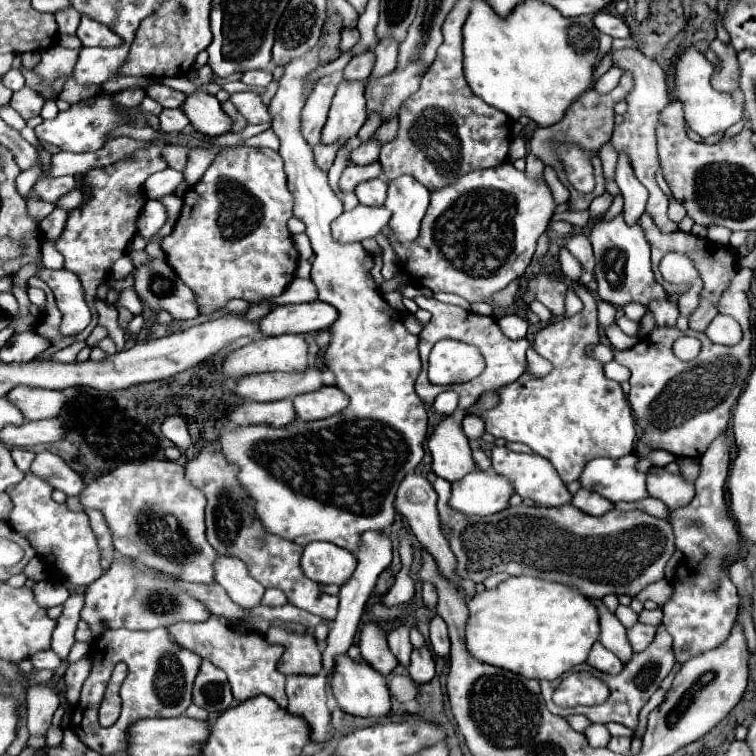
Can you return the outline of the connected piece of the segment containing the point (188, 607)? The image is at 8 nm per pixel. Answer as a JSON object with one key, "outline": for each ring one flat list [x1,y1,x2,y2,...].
{"outline":[[117,558,99,580,87,586,85,608,81,610,81,620,91,626,93,638,99,638,109,628,127,628,123,624,143,624,143,630,151,630,171,626,177,620,199,622,207,620,209,616,211,612,199,600,193,600,171,582,137,570,129,558]]}

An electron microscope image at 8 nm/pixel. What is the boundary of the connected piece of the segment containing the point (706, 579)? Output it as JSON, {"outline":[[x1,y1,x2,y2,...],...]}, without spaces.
{"outline":[[719,434,707,452,701,456,701,474,695,480,697,494,685,508,671,510,675,546,683,553,675,578,673,598,663,604,663,624,673,636,673,652,677,662,685,662,697,654,723,644,735,624,739,610,739,594,729,580,725,556,735,556,741,550,741,540,733,518,725,504,725,480,729,472,729,434]]}

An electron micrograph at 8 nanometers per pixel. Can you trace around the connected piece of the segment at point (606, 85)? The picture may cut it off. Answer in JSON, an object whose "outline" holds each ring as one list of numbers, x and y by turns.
{"outline":[[611,66,599,80,597,80,597,84,595,84,595,92,597,94,607,94,607,92,611,92,617,84,619,84,619,78,621,78,621,70,617,66]]}

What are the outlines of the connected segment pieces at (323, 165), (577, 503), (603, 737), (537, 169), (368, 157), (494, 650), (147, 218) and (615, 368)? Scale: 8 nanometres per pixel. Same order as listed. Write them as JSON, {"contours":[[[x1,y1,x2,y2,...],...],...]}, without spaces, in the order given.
{"contours":[[[317,144,313,150,315,150,315,164,319,170,323,172,329,172,333,160,335,160,335,154,337,154,337,148,339,146,323,146,323,144]],[[585,488,577,490,577,494,573,496,573,502,571,504,575,508,591,514,591,516,601,516,601,514,605,514,605,512,609,512,613,508,613,504,609,500,605,500,597,492,589,492]],[[591,724,585,730,585,736,591,746,607,746,607,742,611,738,611,734,604,724]],[[527,154,527,168,525,168,525,172,529,176,533,176,533,178,539,178,543,174,543,162,537,156]],[[373,135,367,142,362,143,359,148,355,148,351,152,351,162,357,164,357,166,365,166,365,164,371,164,379,158,381,150,381,144,377,141,375,135]],[[517,576,501,582,497,588,475,594,467,600,469,620,465,628,465,644,469,654,479,662,493,664,517,672,525,678,537,680,555,680,573,666,587,660,589,648,597,640,597,610,589,604,589,598,583,598,575,588,565,588,565,584,537,580,529,576]],[[147,200,137,218,137,230,143,238,151,238,153,234,157,234,161,230,165,220,167,220,165,206,159,200]],[[609,362,609,364,605,364,605,376,619,382,619,384,623,384,623,382,629,380,631,374,629,374,629,370,625,366,621,366,617,362]]]}

